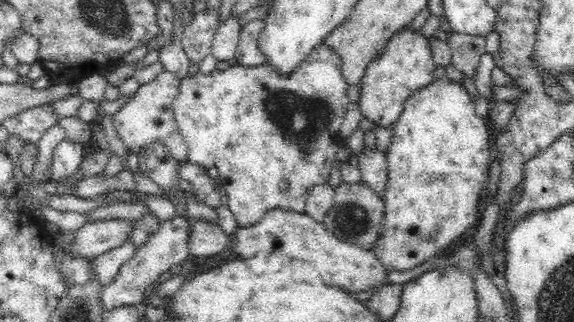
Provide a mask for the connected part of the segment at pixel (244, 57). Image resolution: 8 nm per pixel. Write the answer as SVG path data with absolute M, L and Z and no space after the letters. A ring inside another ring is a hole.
M256 19L241 31L235 52L235 58L240 66L250 68L251 66L260 66L267 63L266 56L260 52L260 46L258 46L258 39L264 27L265 19Z

